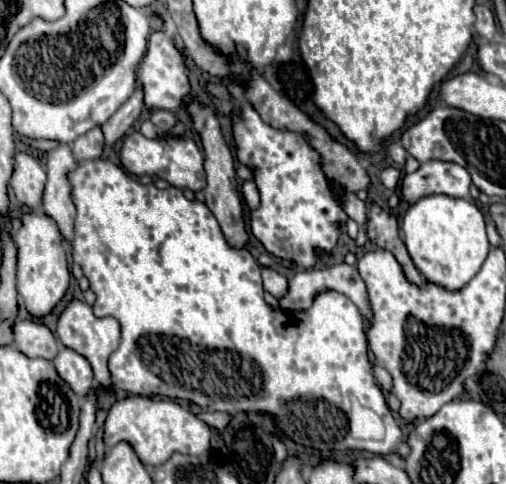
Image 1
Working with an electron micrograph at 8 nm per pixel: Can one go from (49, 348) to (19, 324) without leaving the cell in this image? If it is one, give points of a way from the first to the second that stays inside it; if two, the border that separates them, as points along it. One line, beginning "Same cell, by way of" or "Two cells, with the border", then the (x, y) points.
Same cell, by way of (38, 332)

